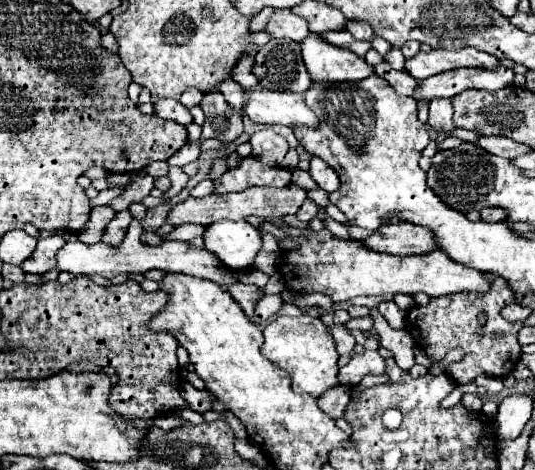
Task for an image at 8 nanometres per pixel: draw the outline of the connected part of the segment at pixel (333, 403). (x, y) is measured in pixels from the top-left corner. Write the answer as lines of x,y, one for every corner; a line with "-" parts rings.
335,385
333,389
329,387
321,397
317,397
317,405
331,419
339,419
339,417
343,417
343,411
347,407
349,397
351,397
351,387
347,387
347,385

